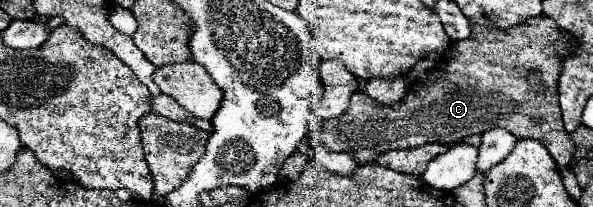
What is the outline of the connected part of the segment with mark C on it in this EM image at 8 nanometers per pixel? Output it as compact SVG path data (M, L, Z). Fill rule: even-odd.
M547 16L527 20L509 30L475 24L471 38L459 40L443 54L441 72L431 72L425 84L415 82L401 102L383 106L357 92L349 110L339 118L327 120L325 128L315 132L313 138L333 152L371 148L383 154L399 148L417 148L427 142L451 146L463 142L465 136L505 128L517 138L539 140L557 166L565 168L575 154L569 132L563 128L557 94L559 64L565 58L567 42L569 34Z

